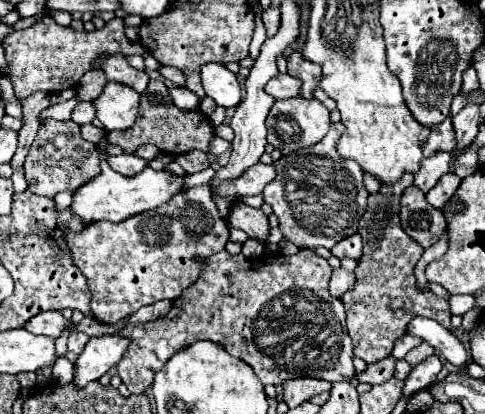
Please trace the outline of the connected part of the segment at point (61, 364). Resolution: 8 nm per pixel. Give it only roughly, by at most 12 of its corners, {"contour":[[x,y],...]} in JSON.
{"contour":[[66,357],[58,359],[52,367],[56,383],[70,383],[76,365]]}

